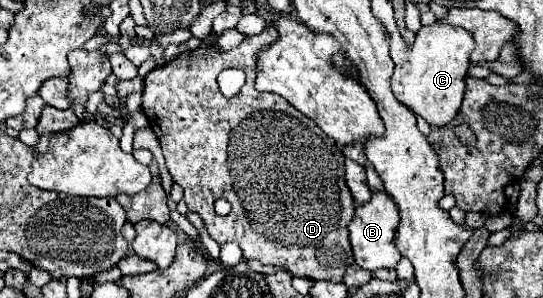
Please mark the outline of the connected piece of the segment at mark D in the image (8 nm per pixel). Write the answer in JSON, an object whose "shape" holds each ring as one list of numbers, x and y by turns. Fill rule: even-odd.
{"shape":[[271,24,267,26,261,34,255,34,255,36,247,36,237,48,229,50,229,52,223,52,221,48,217,46,199,46,197,50,185,50,183,54,179,54,175,60,171,60,169,64,161,66,161,68,155,68,147,74,145,78,145,90,143,90,143,112,145,116,149,118,151,122,151,130,157,134,159,142,161,142,161,148,163,148,163,156,167,160,167,168,173,176,173,180,185,190,185,202,189,206,189,210,197,212,207,230,209,230,209,236,217,242,217,244,225,244,225,242,235,242,239,244,239,248,243,250,243,256,247,260,259,260,261,264,265,266,275,266,275,268,285,268,287,272,291,272,293,276,305,276,309,280,327,280,327,282,343,282,343,276,345,276,345,270,347,266,353,264,353,252,351,252,351,244,349,244,349,222,353,220,355,216,355,200,351,196,351,190,347,188,345,184,345,156,341,152,341,148,335,144,335,140,331,136,327,136,311,118,307,118,305,114,301,114,295,106,291,106,285,98,281,98,279,94,271,94,271,92,257,92,255,90,255,74,257,74,257,58,259,58,259,52,271,44,275,44,279,40,279,32,277,28],[225,68,241,68,245,74,247,74,247,80,245,80,245,86,241,88,239,94,235,94,233,98,225,98,221,92,219,92,219,86,217,86,217,74],[217,198,225,198,229,204,231,204,231,212,229,216,219,216,215,210,213,210,213,202]]}

